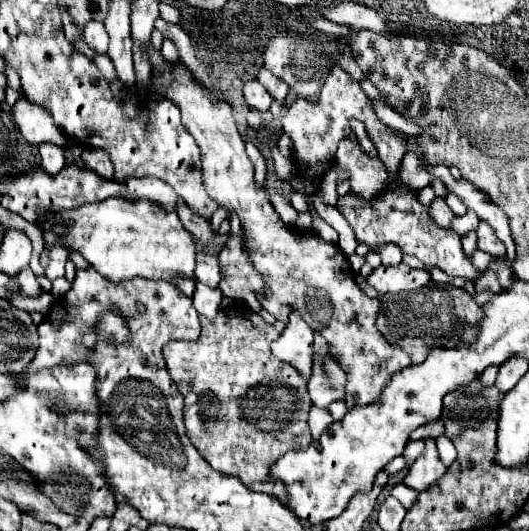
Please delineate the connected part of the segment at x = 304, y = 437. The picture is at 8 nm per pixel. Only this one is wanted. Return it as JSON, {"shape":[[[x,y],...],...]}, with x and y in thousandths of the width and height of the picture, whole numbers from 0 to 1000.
{"shape":[[[435,574],[422,580],[403,605],[380,597],[380,631],[372,642],[323,642],[308,653],[308,672],[316,680],[319,706],[335,721],[342,744],[350,748],[350,804],[357,827],[369,834],[376,853],[403,876],[406,887],[452,898],[456,910],[486,928],[505,928],[524,936],[535,955],[546,955],[531,906],[512,902],[512,879],[543,849],[565,849],[584,842],[588,815],[580,800],[580,782],[588,770],[588,751],[580,744],[580,721],[546,691],[546,684],[527,680],[512,669],[509,650],[527,635],[516,612],[505,612],[490,589],[463,574]]]}

